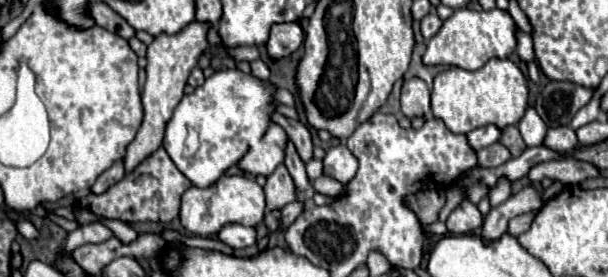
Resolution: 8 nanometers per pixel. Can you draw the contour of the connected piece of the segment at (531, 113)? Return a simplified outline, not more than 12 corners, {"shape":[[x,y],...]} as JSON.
{"shape":[[528,107],[519,130],[527,146],[541,146],[547,126]]}

